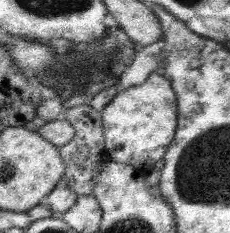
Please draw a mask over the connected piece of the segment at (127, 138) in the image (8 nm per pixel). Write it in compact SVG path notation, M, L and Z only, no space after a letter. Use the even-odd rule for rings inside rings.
M152 73L144 83L128 86L106 104L101 110L101 117L108 158L132 165L139 172L149 172L166 154L178 127L177 98L170 79Z

